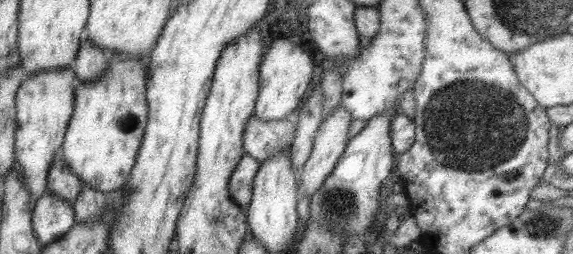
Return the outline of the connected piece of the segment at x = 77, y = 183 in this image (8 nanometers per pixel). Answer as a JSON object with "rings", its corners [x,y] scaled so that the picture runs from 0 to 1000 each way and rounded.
{"rings":[[[106,614],[96,618],[86,654],[82,697],[82,744],[103,776],[131,791],[145,736],[143,705],[127,681],[127,669],[108,630]]]}

